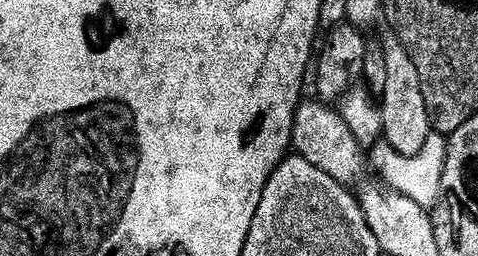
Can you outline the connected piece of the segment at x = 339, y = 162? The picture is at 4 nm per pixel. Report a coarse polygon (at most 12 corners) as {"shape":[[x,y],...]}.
{"shape":[[303,102],[296,155],[339,183],[362,179],[366,149],[340,111]]}

